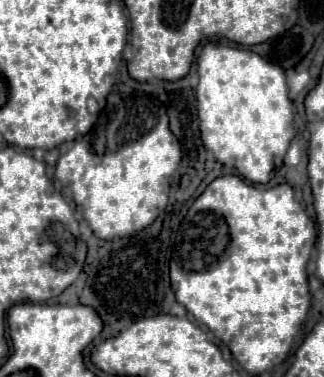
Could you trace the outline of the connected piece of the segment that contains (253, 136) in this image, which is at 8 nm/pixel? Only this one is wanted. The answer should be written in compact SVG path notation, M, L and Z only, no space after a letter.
M207 43L199 53L197 73L199 83L195 89L195 97L199 113L199 131L205 149L211 151L221 165L233 161L233 167L245 179L253 183L267 183L273 177L275 169L281 165L281 157L285 155L289 141L295 135L295 129L291 125L293 103L287 97L287 81L283 69L245 47Z

